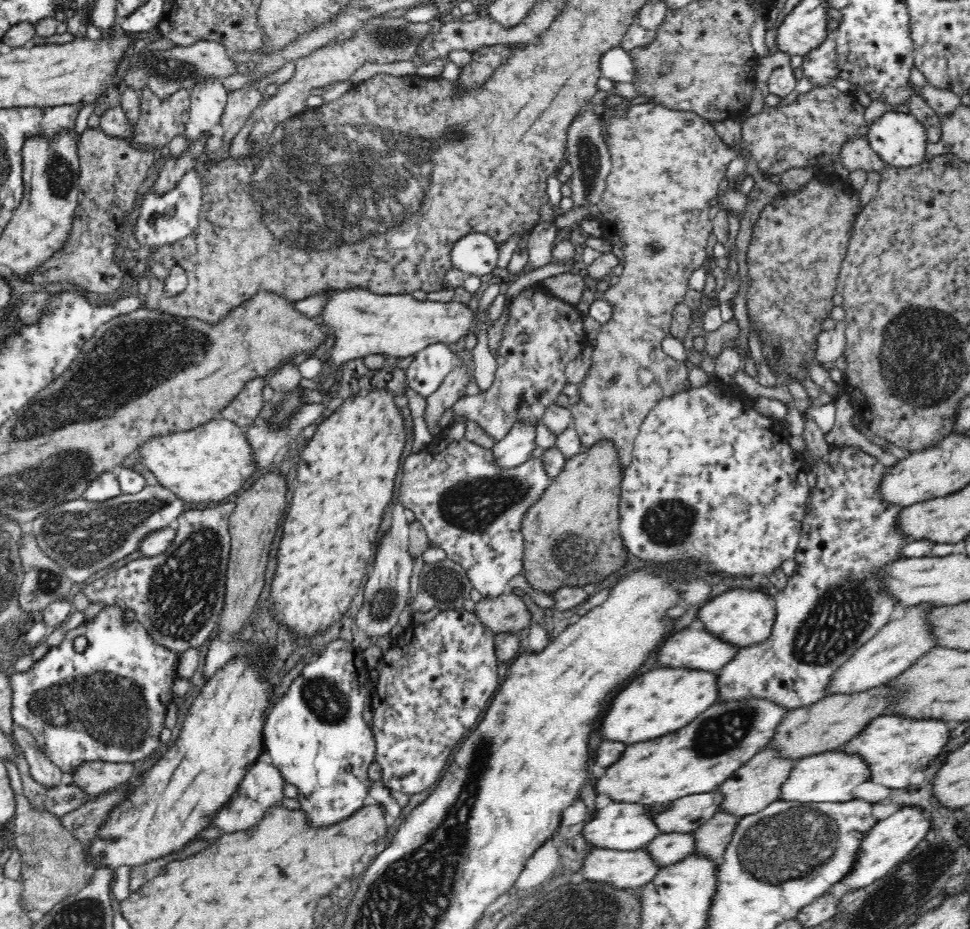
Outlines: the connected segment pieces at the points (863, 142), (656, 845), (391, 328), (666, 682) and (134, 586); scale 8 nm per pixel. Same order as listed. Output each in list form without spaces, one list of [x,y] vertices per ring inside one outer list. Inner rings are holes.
[[[853,135],[841,146],[842,165],[848,171],[864,170],[882,172],[886,165],[870,146],[866,136],[857,137]]]
[[[660,833],[642,849],[650,855],[650,859],[658,867],[664,868],[692,855],[694,837],[692,837],[692,833]]]
[[[354,288],[346,291],[328,290],[327,302],[320,314],[315,317],[326,330],[330,330],[330,336],[334,339],[334,345],[328,354],[329,362],[341,366],[354,358],[364,358],[368,354],[380,354],[396,357],[406,362],[420,350],[443,342],[448,345],[460,340],[468,332],[472,332],[474,313],[468,309],[468,305],[460,302],[428,302],[412,299],[412,296],[380,296],[362,288]]]
[[[662,668],[646,672],[632,680],[610,704],[600,724],[602,740],[616,740],[624,744],[636,744],[666,736],[678,728],[690,724],[698,714],[714,705],[718,699],[715,672],[688,670],[688,668]]]
[[[226,500],[214,507],[189,509],[178,518],[179,526],[172,544],[158,556],[139,557],[116,571],[86,584],[81,592],[89,604],[102,603],[104,606],[118,606],[134,610],[136,620],[146,627],[150,637],[161,646],[182,654],[188,648],[204,649],[204,642],[215,632],[216,620],[225,607],[226,571],[231,551],[229,516],[235,509],[235,502]]]

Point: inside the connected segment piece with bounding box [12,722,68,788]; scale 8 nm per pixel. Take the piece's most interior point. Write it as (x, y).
(42, 769)

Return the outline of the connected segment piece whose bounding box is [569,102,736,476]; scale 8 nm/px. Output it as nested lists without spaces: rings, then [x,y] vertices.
[[[647,102],[630,106],[622,116],[609,114],[603,116],[601,120],[603,126],[604,141],[611,158],[610,175],[607,176],[605,184],[606,189],[602,197],[594,205],[594,210],[597,212],[601,226],[603,228],[603,238],[608,240],[612,245],[618,245],[622,249],[624,255],[623,269],[620,271],[619,282],[612,286],[609,290],[603,293],[603,299],[612,306],[612,318],[600,327],[600,330],[594,340],[592,356],[590,356],[590,368],[584,376],[582,383],[578,384],[577,395],[579,401],[576,404],[569,406],[572,413],[572,428],[574,428],[577,436],[580,439],[580,444],[583,449],[589,449],[600,441],[610,441],[612,447],[618,453],[618,461],[620,461],[620,471],[622,476],[627,466],[630,466],[632,461],[634,442],[639,434],[641,424],[654,405],[662,398],[666,398],[679,392],[684,392],[691,388],[688,380],[688,371],[684,361],[678,361],[670,358],[662,351],[662,340],[670,335],[670,324],[672,320],[672,310],[676,309],[678,303],[682,303],[686,292],[689,290],[688,280],[692,273],[706,262],[706,246],[708,246],[708,238],[713,232],[712,217],[714,211],[713,203],[718,192],[718,187],[721,181],[725,178],[725,173],[729,164],[736,162],[735,152],[728,146],[722,138],[716,133],[712,122],[698,116],[698,114],[690,111],[679,111],[678,109],[669,109],[662,105],[654,105]]]

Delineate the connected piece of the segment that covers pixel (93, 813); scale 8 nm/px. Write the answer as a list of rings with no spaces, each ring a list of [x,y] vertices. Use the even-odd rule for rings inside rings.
[[[125,787],[106,792],[98,796],[96,800],[88,800],[70,812],[64,812],[58,819],[62,821],[64,829],[70,831],[76,840],[86,846],[90,842],[90,838],[96,836],[108,810],[118,806],[118,802],[124,796],[126,796]]]

